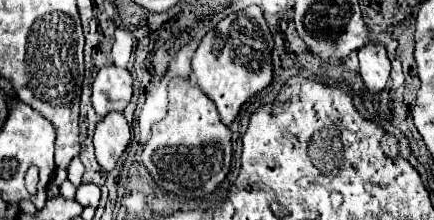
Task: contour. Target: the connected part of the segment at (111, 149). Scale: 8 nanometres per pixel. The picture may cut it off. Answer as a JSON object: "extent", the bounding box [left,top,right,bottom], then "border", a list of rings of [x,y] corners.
{"extent":[93,113,131,171],"border":[[[111,113],[105,119],[101,119],[95,127],[95,137],[93,137],[93,145],[95,145],[95,155],[99,165],[105,171],[111,171],[117,163],[117,159],[121,157],[121,153],[125,151],[127,143],[131,139],[131,129],[123,117],[123,113]]]}

